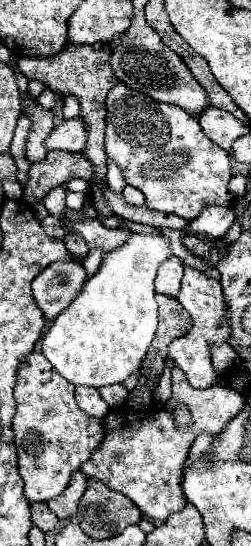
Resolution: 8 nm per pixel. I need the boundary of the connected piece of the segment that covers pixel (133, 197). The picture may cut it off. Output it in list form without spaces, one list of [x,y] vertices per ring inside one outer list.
[[[126,186],[126,188],[122,190],[122,196],[124,196],[124,200],[126,200],[128,204],[132,204],[132,206],[144,206],[144,196],[142,196],[142,192],[136,190],[134,186]]]

